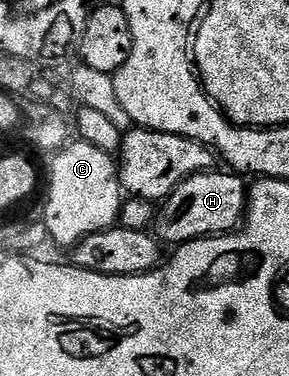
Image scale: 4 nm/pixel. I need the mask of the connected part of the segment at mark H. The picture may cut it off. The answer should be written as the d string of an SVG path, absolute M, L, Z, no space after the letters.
M209 171L186 179L177 189L165 197L154 217L154 233L161 242L169 241L172 247L185 241L196 241L199 237L218 237L222 233L233 232L243 222L244 210L248 208L249 186L244 185L245 178L231 171Z

